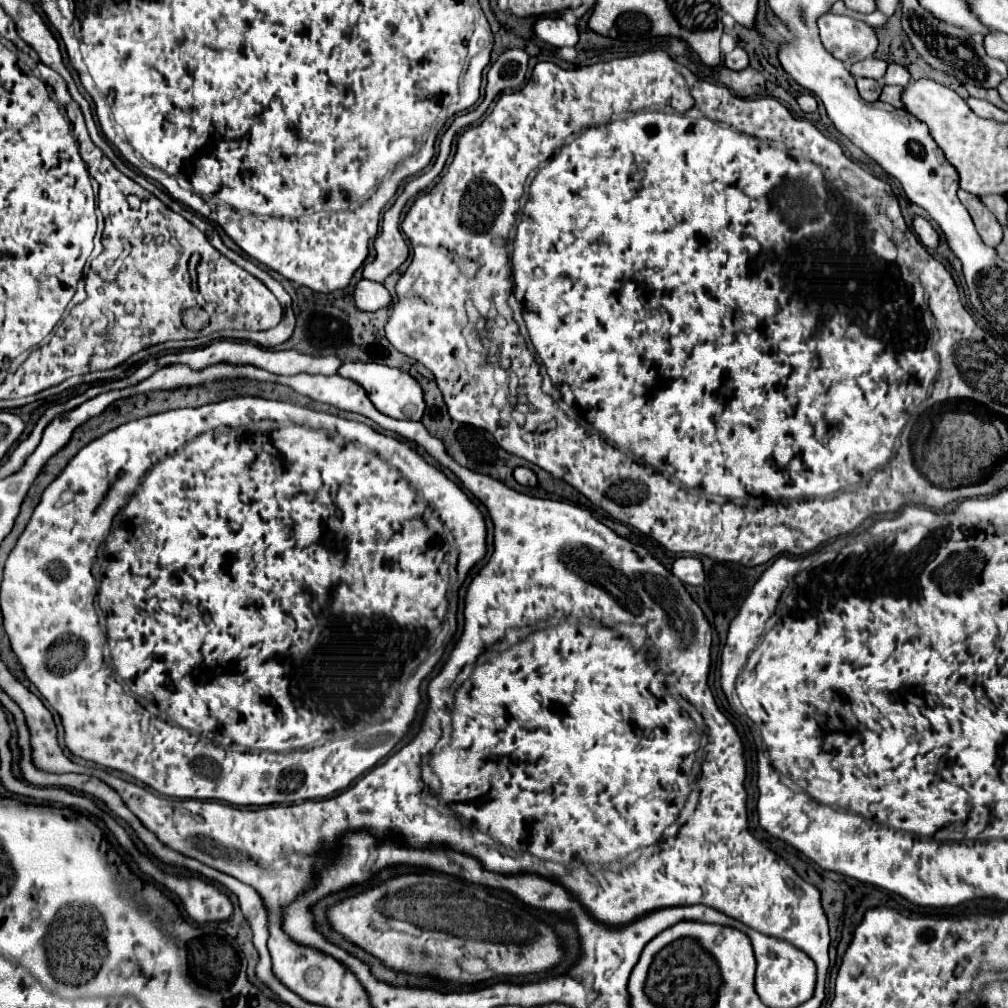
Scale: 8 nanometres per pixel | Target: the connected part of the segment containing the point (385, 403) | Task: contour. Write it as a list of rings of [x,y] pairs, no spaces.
[[[348,362],[348,364],[342,364],[338,374],[344,378],[350,378],[350,380],[356,380],[366,390],[372,404],[376,408],[380,408],[380,412],[384,412],[392,418],[398,418],[398,420],[416,420],[416,422],[422,420],[424,410],[426,410],[424,390],[408,372],[402,372],[398,368],[390,368],[384,364],[374,364],[374,362],[370,362],[370,364]]]

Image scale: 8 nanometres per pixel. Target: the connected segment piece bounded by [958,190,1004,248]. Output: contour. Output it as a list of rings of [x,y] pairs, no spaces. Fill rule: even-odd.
[[[958,190],[958,198],[966,206],[966,210],[970,212],[974,226],[976,226],[980,238],[984,240],[984,244],[996,248],[1002,240],[1002,234],[1004,234],[1004,228],[998,224],[996,216],[992,216],[992,212],[988,212],[988,208],[984,208],[984,204],[980,204],[980,198],[974,194]]]

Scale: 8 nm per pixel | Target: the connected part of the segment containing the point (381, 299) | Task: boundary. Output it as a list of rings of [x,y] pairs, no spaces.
[[[360,280],[356,286],[356,292],[354,292],[354,300],[360,310],[376,312],[380,308],[390,306],[392,296],[382,284],[376,284],[372,280]]]

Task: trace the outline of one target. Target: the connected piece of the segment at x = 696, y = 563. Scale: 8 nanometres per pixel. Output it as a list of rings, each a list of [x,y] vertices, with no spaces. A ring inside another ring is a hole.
[[[684,556],[684,558],[678,558],[674,564],[672,564],[672,574],[676,578],[680,578],[684,584],[690,584],[690,586],[700,586],[704,582],[704,570],[702,570],[702,562],[694,556]]]

